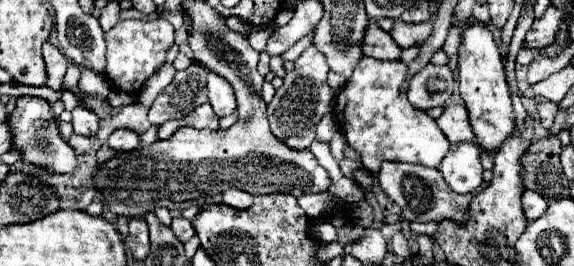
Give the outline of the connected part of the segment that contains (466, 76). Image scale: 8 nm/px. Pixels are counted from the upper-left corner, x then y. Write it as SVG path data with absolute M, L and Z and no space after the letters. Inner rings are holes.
M473 22L465 26L459 44L459 94L469 110L469 120L475 130L477 142L485 150L497 150L515 128L515 114L511 106L511 94L503 70L503 60L493 34L487 24Z

